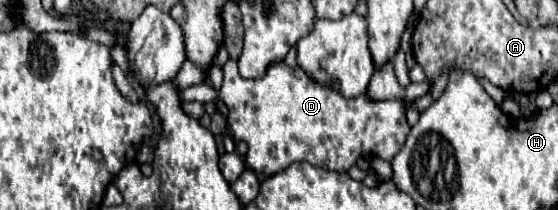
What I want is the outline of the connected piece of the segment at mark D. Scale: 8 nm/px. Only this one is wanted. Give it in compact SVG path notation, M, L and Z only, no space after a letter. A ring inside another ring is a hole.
M228 59L220 91L210 85L192 85L182 89L180 99L204 103L204 97L216 95L222 97L230 111L228 127L232 137L248 143L248 167L262 177L274 175L294 161L306 161L314 167L326 167L330 171L348 171L358 157L370 155L392 161L404 147L410 131L400 99L378 103L370 101L366 95L346 99L338 91L314 83L300 67L290 69L286 63L272 65L260 79L244 79L238 73L236 61ZM316 145L326 147L324 161L316 159Z

